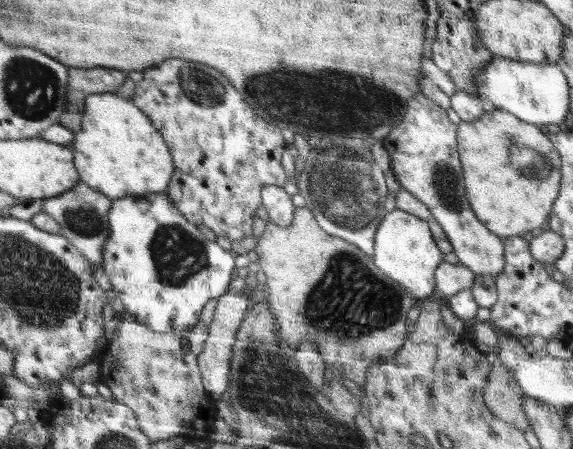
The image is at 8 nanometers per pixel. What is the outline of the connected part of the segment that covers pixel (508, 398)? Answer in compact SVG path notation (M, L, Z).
M496 361L486 387L486 405L495 418L519 427L530 429L524 413L524 391L519 388L512 372L503 362Z

